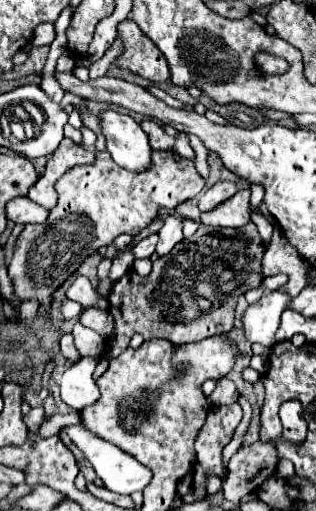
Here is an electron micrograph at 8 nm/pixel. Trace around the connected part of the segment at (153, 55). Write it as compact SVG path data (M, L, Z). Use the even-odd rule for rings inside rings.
M123 20L117 30L125 42L125 52L117 60L121 68L133 70L151 82L163 82L169 78L169 66L165 62L165 56L135 22Z

